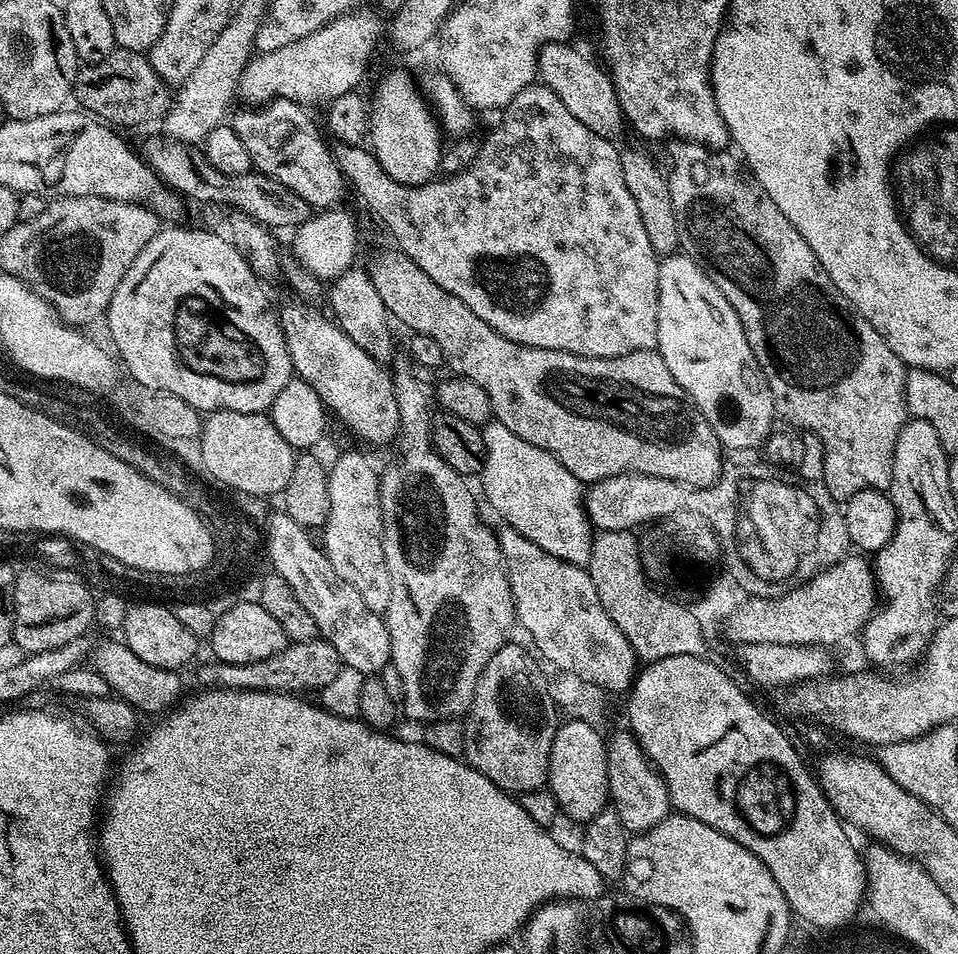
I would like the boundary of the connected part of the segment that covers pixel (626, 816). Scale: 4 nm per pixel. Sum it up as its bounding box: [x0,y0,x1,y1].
[606,731,671,834]

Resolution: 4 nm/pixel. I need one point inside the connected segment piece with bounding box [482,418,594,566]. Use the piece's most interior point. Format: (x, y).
(528, 487)

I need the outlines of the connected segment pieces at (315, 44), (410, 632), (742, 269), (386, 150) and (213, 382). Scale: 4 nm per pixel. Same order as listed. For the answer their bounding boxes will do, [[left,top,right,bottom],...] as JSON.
[[239,10,380,106],[379,354,517,722],[666,139,909,502],[368,72,442,184],[107,227,293,414]]

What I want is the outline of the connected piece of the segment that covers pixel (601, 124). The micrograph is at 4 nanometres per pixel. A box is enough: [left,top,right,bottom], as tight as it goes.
[536,43,626,142]

